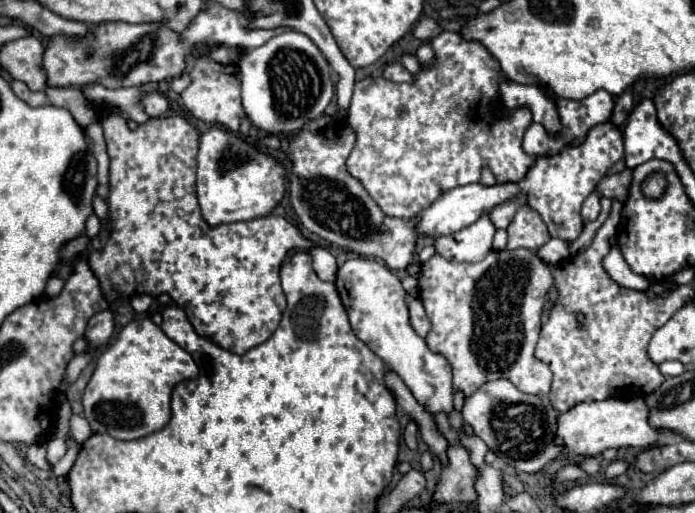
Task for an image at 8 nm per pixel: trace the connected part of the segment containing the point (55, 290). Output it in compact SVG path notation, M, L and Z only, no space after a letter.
M59 274L51 276L51 278L49 278L49 282L47 282L47 288L45 288L45 294L47 294L49 298L55 298L55 296L61 292L63 284L65 284L65 280L63 280Z

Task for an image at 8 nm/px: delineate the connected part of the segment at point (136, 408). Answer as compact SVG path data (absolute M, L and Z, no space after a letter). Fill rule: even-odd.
M149 318L141 322L129 322L121 328L115 342L103 350L97 358L97 368L83 394L83 416L95 434L109 434L115 440L137 440L157 430L163 430L171 418L171 392L183 380L193 380L199 376L199 368L191 354L173 342L159 326Z

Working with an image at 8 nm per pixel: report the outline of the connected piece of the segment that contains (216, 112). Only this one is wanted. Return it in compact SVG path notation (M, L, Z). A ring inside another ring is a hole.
M201 56L191 72L191 84L181 92L183 106L195 116L197 120L203 120L207 124L219 124L225 126L229 132L239 132L239 124L245 116L241 110L241 72L235 64L221 64L209 56Z

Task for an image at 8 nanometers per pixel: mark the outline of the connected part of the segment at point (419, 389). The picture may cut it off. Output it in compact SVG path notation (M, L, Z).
M351 258L337 270L335 286L347 308L349 322L359 340L363 340L383 362L387 362L407 384L413 396L427 406L431 414L453 410L451 364L445 356L431 352L427 342L411 328L405 306L405 290L399 278L383 264L367 258Z

